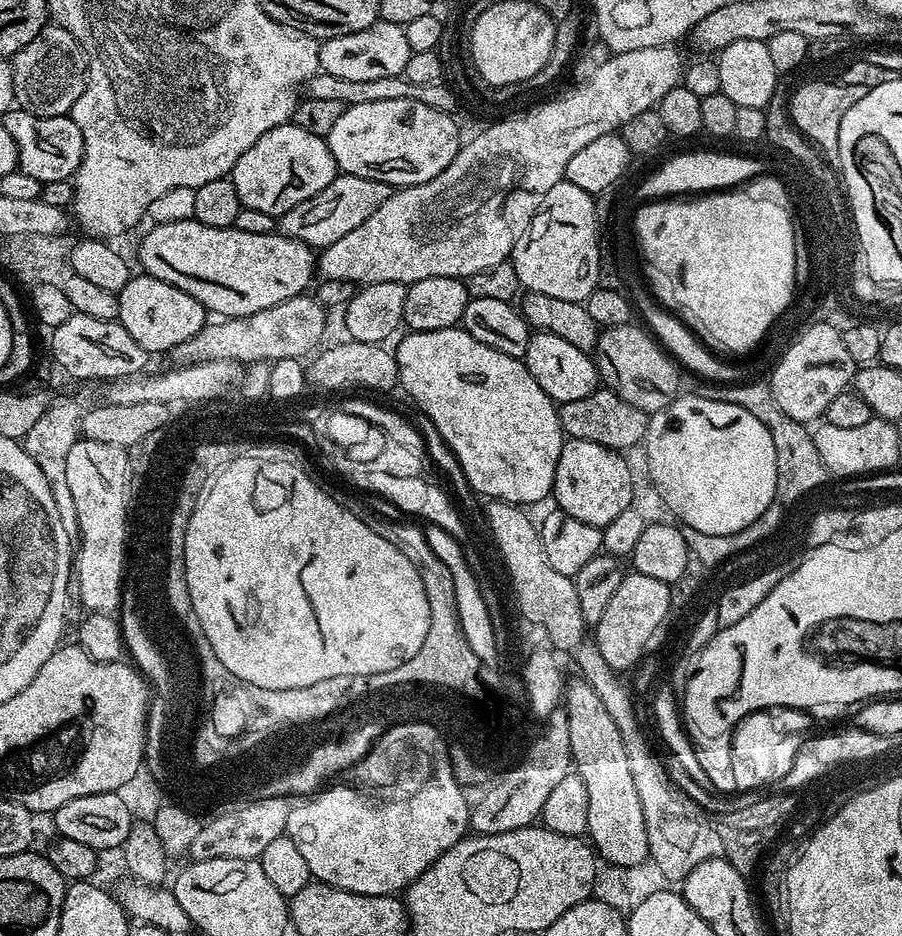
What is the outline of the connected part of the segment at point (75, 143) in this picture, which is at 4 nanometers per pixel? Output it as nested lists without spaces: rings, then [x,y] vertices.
[[[20,107],[3,113],[2,126],[14,138],[19,171],[38,178],[42,186],[59,185],[62,180],[72,180],[84,158],[85,129],[72,120],[71,115],[36,117]]]

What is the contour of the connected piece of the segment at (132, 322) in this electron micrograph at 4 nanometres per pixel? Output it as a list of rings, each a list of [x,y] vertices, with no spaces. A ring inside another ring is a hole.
[[[147,274],[133,275],[118,294],[120,319],[118,323],[150,354],[171,353],[182,342],[194,338],[206,323],[206,309],[190,294],[178,290],[170,282],[162,282]]]

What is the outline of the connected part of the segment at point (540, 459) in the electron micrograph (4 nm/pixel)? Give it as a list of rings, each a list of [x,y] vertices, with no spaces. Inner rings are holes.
[[[462,326],[454,328],[443,328],[442,330],[430,330],[429,332],[409,331],[408,336],[399,337],[400,345],[394,348],[399,372],[399,387],[404,387],[412,395],[412,400],[429,416],[431,427],[436,428],[438,434],[444,439],[449,451],[456,456],[460,469],[463,472],[463,479],[468,480],[468,484],[476,492],[481,492],[484,498],[501,500],[508,504],[519,506],[529,506],[536,504],[539,500],[549,499],[552,496],[552,483],[554,474],[558,466],[558,458],[562,454],[562,446],[566,439],[564,431],[560,429],[560,414],[557,405],[544,393],[542,386],[530,374],[528,367],[524,365],[523,359],[517,358],[511,352],[503,352],[486,342],[478,342]]]

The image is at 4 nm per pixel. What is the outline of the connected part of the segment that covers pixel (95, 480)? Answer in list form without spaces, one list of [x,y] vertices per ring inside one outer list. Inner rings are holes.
[[[81,438],[70,446],[70,454],[66,454],[66,482],[70,486],[70,498],[74,498],[81,539],[74,574],[81,580],[81,601],[89,613],[108,612],[112,599],[122,592],[125,572],[121,569],[120,560],[127,473],[123,452],[108,445],[94,444]]]

